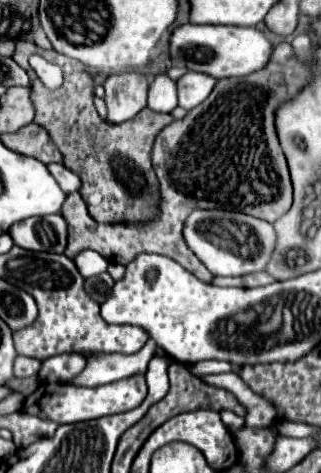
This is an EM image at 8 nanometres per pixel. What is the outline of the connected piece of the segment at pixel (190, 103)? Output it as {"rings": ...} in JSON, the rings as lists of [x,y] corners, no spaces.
{"rings":[[[187,72],[177,80],[179,90],[179,106],[185,110],[191,110],[207,100],[211,90],[215,88],[217,78],[201,72]]]}

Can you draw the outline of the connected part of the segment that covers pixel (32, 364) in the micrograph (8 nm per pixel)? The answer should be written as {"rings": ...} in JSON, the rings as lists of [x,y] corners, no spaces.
{"rings":[[[17,356],[17,360],[15,360],[15,376],[17,378],[37,376],[39,370],[41,370],[41,360],[27,358],[27,356]]]}

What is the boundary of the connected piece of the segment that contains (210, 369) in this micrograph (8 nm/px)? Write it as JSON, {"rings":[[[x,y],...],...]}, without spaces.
{"rings":[[[205,360],[199,364],[189,366],[189,370],[195,376],[203,376],[203,374],[221,374],[221,372],[233,372],[233,364],[225,362],[225,360]]]}

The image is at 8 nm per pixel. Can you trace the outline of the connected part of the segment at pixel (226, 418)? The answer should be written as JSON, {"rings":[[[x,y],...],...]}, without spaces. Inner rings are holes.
{"rings":[[[221,410],[221,420],[223,420],[223,424],[225,424],[231,432],[239,432],[239,430],[245,426],[245,418],[237,416],[237,414],[231,412],[231,410]]]}

